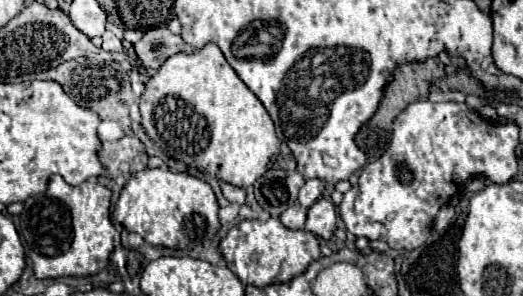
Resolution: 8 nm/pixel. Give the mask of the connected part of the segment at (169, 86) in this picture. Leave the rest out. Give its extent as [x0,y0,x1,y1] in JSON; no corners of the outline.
[140,43,280,187]

